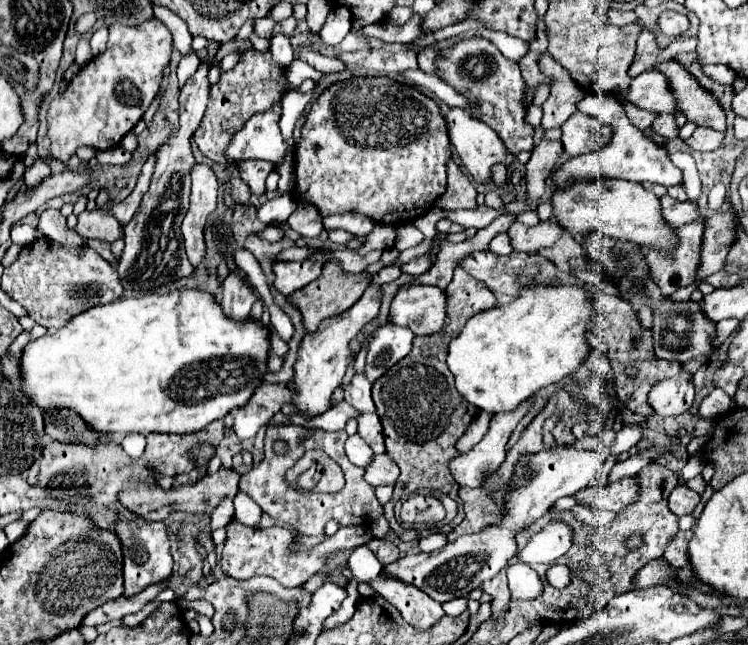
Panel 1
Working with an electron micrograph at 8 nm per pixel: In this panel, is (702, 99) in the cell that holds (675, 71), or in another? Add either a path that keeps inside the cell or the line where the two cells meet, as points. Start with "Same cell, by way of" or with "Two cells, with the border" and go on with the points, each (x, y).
Same cell, by way of (683, 91)

